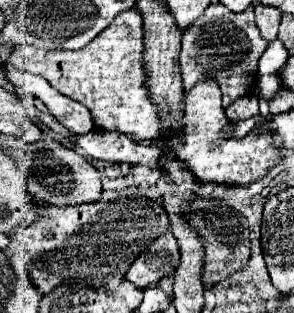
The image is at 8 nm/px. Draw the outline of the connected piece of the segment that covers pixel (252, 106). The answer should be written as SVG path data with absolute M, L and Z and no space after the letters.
M242 96L226 108L226 116L230 120L248 120L258 114L258 98L256 96Z

